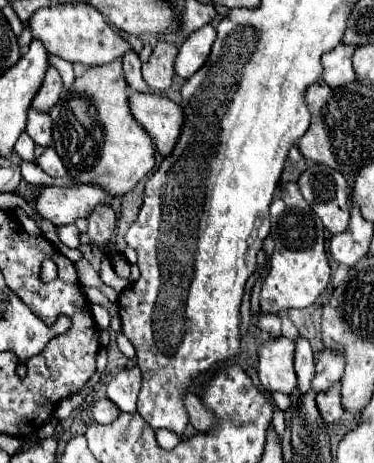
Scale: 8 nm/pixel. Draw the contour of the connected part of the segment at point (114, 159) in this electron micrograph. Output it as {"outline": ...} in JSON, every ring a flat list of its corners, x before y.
{"outline":[[120,59,90,67,82,77,78,77,70,91,62,95,62,99,50,109,50,117,54,121,54,149,64,161,68,171,74,171,74,181,84,185,98,185,100,189,108,191,112,197,122,197,136,187,136,183,146,177,154,167,154,145,148,133,134,121,128,109,128,95,130,89,122,77,122,63]]}

